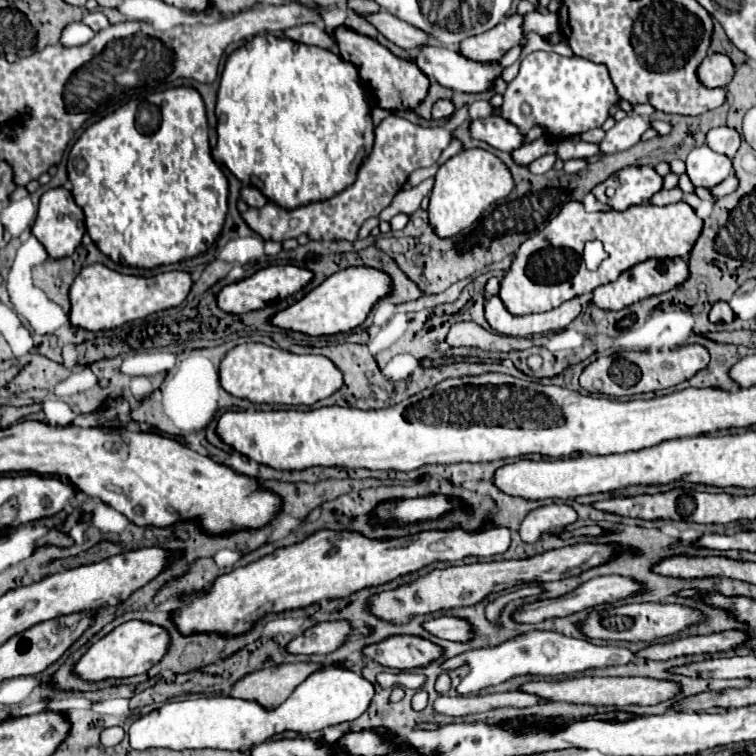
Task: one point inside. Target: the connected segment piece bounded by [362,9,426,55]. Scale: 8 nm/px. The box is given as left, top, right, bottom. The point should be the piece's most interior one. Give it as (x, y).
(398, 32)

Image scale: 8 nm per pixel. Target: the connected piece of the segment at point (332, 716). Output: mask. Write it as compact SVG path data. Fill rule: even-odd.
M336 663L322 667L312 673L304 683L300 683L294 693L276 709L266 709L256 701L234 699L226 695L198 697L178 703L166 703L148 715L138 717L130 729L130 745L134 749L148 747L168 747L168 749L230 749L246 751L254 745L268 741L276 733L296 731L298 735L308 735L312 731L322 731L330 725L346 723L358 719L370 705L374 697L374 685L362 675L346 669L338 669Z

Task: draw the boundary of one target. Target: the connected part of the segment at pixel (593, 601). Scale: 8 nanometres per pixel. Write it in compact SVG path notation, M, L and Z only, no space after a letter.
M608 575L608 577L596 577L596 579L590 579L588 583L580 585L576 591L564 595L564 597L558 597L558 599L542 599L542 601L536 601L536 603L530 603L526 605L524 609L516 611L514 619L518 623L540 623L544 619L554 619L554 617L566 617L566 615L572 615L572 613L578 613L578 611L584 611L584 609L590 609L590 607L596 607L596 605L602 605L602 603L616 603L616 601L622 601L622 599L628 599L636 593L642 591L642 583L630 579L630 577L622 577L622 575Z

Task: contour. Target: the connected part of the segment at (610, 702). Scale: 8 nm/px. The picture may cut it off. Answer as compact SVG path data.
M574 677L566 681L532 681L520 687L526 693L536 693L548 701L566 701L566 703L586 703L586 705L608 705L608 707L626 707L626 705L658 705L674 699L682 687L674 681L650 679L650 677Z

